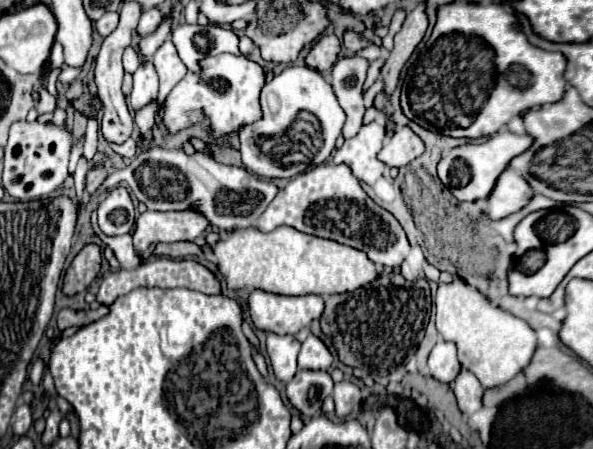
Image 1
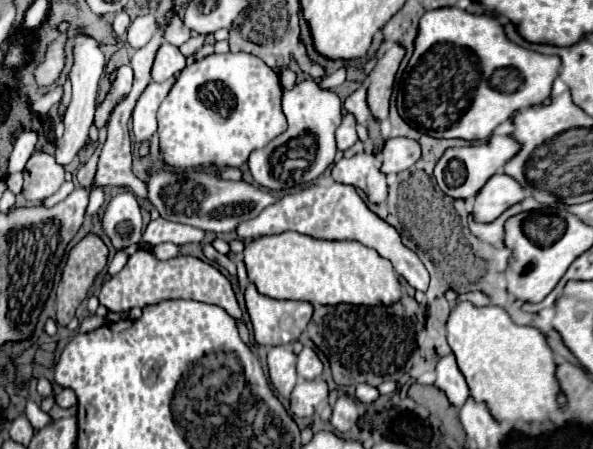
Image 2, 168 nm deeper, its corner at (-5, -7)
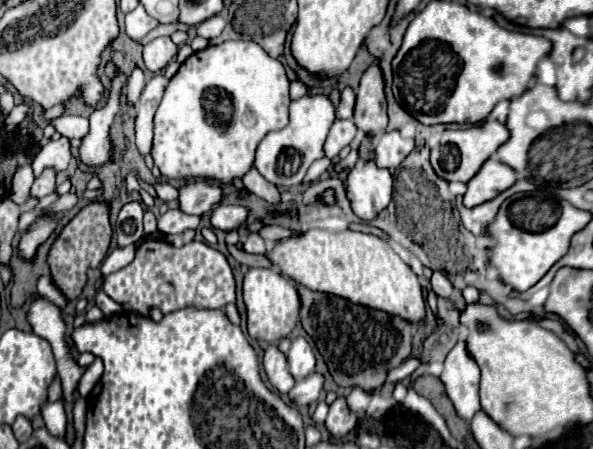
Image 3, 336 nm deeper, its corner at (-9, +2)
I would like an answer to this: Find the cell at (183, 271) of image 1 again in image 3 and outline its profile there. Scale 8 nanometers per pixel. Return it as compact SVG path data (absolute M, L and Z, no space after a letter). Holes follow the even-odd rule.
M146 239L138 245L134 261L108 275L102 289L124 309L140 315L146 315L150 307L170 313L182 307L220 309L236 301L236 281L226 257L200 241L190 241L178 249L162 239Z

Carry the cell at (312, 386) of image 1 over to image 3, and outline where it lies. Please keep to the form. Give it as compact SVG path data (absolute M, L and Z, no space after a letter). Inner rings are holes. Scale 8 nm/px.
M310 373L308 377L300 379L292 391L288 393L288 397L292 399L292 403L296 403L298 407L300 405L310 405L318 399L320 391L322 391L322 385L324 385L324 377L320 373Z

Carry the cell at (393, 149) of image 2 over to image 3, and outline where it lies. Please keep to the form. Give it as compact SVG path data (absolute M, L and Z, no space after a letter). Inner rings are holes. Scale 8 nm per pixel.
M400 131L384 133L376 145L376 165L386 169L396 169L414 149L414 139L406 139Z

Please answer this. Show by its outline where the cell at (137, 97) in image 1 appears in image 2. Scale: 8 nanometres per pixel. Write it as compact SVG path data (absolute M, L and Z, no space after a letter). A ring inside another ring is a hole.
M168 78L168 82L150 82L146 86L146 90L142 92L140 100L136 102L134 114L132 114L132 130L136 136L136 142L142 144L146 140L152 138L152 134L156 132L156 112L160 102L168 96L170 88L174 84L174 78Z

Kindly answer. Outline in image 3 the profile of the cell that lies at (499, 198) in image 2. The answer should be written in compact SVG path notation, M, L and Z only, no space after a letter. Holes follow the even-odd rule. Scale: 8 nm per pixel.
M490 157L480 173L476 173L476 177L472 177L472 181L468 183L468 191L464 195L464 205L466 207L476 207L482 205L494 197L498 197L502 191L510 189L514 183L518 181L516 173L512 173L512 169L508 169L508 165L504 165L498 157Z

